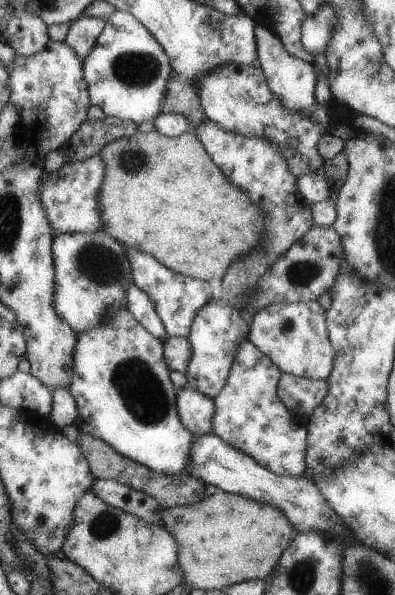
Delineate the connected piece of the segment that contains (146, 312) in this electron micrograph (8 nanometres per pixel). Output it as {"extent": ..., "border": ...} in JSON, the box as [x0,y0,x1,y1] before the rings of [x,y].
{"extent":[126,283,169,341],"border":[[[134,283],[127,289],[126,308],[153,337],[163,341],[169,337],[161,319],[155,312],[153,300],[148,296],[148,293],[141,291]]]}

